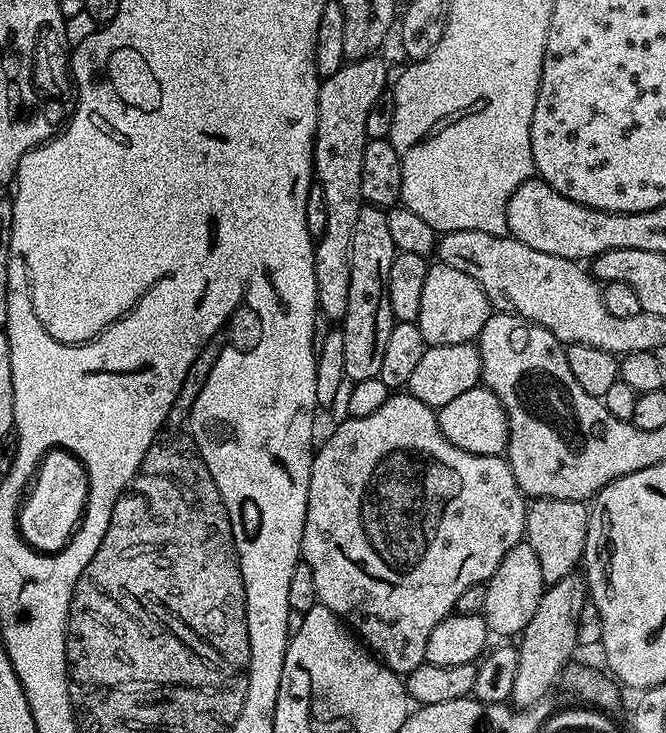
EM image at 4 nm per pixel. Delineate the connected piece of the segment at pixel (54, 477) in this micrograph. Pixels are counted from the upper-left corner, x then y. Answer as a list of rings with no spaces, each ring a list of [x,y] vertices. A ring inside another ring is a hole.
[[[54,446],[44,448],[32,464],[32,472],[24,476],[20,492],[16,492],[16,512],[12,512],[12,524],[16,524],[16,536],[26,538],[40,554],[50,554],[50,548],[60,546],[64,536],[76,526],[74,518],[82,512],[84,498],[84,474],[80,466],[66,454],[56,454]],[[48,516],[48,520],[40,520]]]

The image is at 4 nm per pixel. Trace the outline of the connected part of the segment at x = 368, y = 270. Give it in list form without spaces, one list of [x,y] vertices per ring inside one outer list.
[[[362,206],[358,210],[358,218],[354,221],[352,249],[349,254],[349,302],[342,321],[346,346],[344,375],[352,382],[380,375],[382,357],[386,354],[386,341],[390,338],[390,330],[394,323],[390,310],[388,279],[390,266],[394,262],[397,251],[394,238],[390,238],[390,230],[386,227],[387,217],[388,213],[385,209]]]

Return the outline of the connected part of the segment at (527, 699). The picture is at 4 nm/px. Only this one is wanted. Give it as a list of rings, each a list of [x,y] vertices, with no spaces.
[[[579,571],[545,587],[538,610],[534,610],[534,618],[526,622],[524,631],[518,637],[518,675],[514,678],[514,690],[510,697],[515,707],[532,708],[558,684],[564,669],[575,657],[572,655],[578,651],[578,618],[585,603],[586,585]]]

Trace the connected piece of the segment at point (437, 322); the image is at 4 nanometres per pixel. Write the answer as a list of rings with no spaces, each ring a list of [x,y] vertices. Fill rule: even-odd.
[[[436,262],[429,267],[426,283],[422,285],[422,310],[418,310],[416,323],[420,325],[425,345],[467,344],[479,337],[493,311],[482,286],[478,286],[470,274]]]

